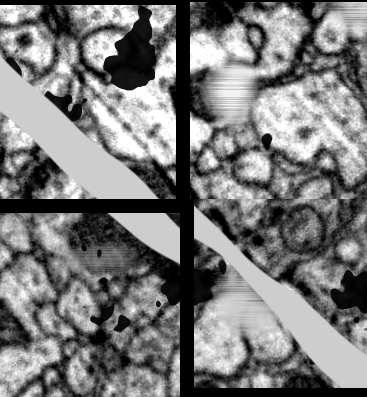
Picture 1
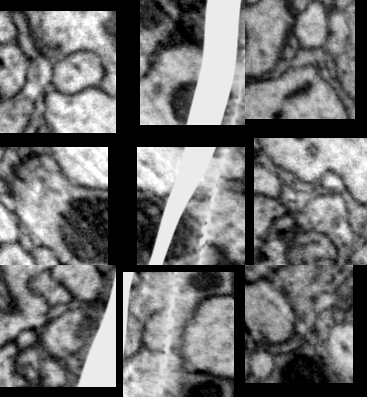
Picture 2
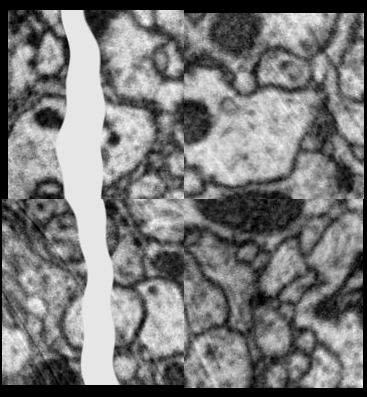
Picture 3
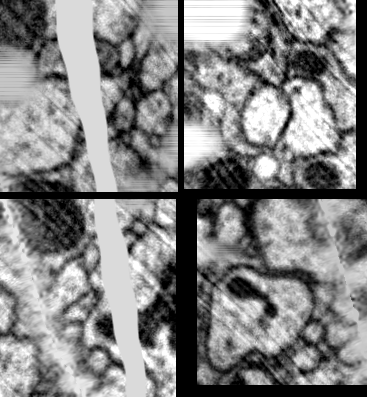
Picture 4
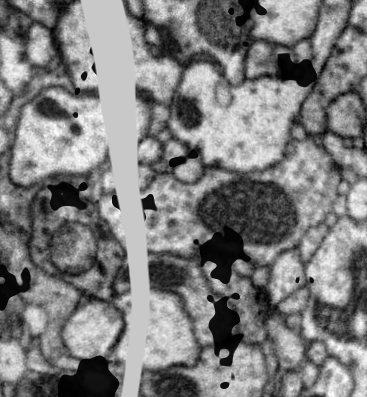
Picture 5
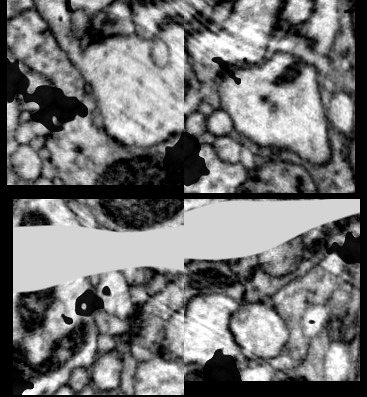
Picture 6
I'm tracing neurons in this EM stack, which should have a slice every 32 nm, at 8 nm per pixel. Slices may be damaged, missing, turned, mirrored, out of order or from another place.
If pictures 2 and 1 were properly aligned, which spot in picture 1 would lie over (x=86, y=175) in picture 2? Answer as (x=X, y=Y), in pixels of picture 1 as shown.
(x=126, y=147)

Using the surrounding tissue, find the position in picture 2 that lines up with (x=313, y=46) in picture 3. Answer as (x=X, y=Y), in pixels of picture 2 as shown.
(x=51, y=48)

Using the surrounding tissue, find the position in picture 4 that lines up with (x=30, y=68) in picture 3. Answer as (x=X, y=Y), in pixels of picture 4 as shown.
(x=207, y=238)

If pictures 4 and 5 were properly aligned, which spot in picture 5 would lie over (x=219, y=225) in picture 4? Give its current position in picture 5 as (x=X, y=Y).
(x=29, y=45)

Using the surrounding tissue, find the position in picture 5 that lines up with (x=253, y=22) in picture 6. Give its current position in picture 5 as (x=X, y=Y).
(x=83, y=50)

